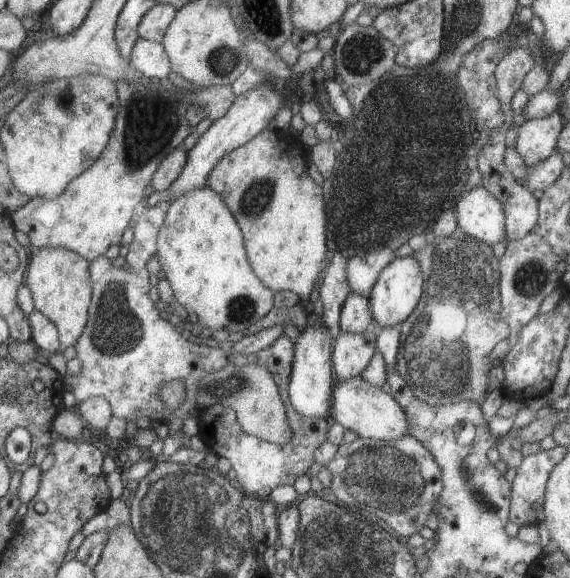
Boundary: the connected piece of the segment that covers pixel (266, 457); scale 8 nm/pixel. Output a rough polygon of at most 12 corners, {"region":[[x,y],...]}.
{"region":[[233,408],[199,411],[198,436],[237,485],[266,504],[293,485],[313,446],[247,434]]}

